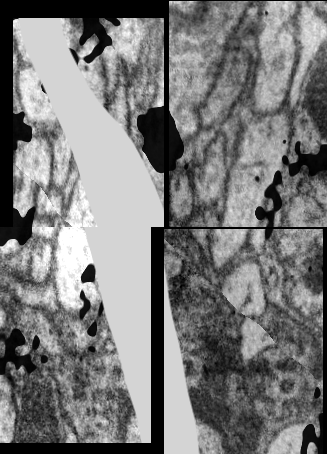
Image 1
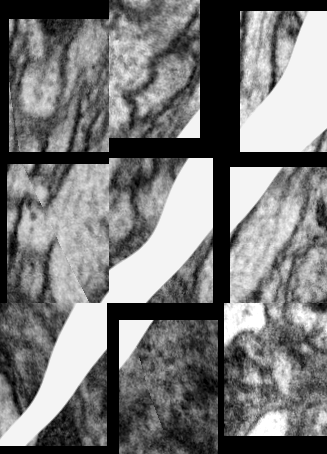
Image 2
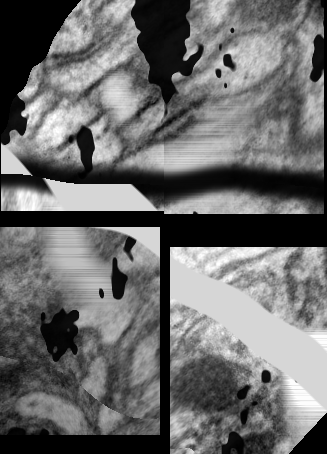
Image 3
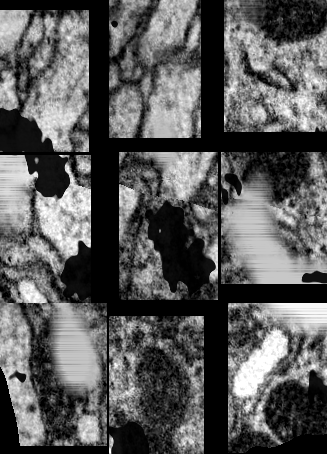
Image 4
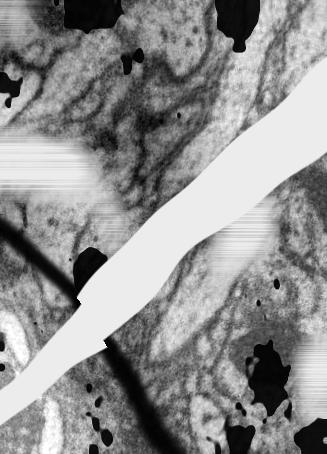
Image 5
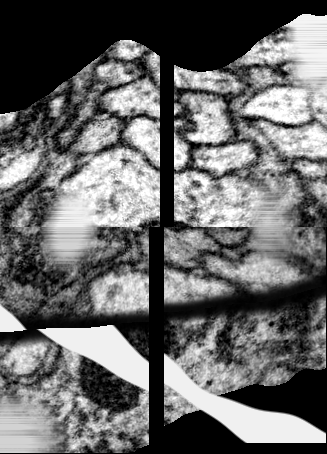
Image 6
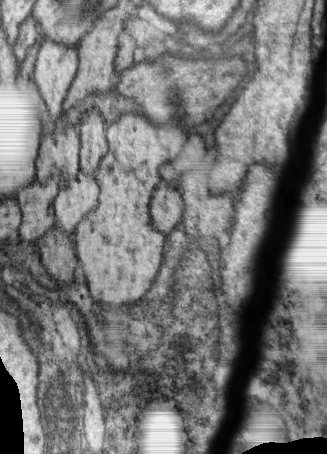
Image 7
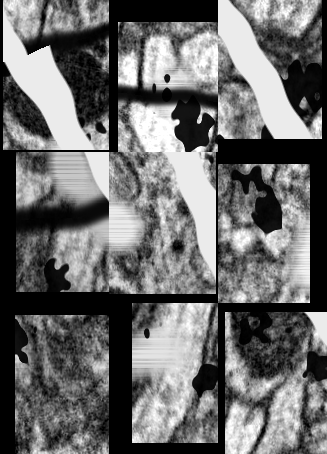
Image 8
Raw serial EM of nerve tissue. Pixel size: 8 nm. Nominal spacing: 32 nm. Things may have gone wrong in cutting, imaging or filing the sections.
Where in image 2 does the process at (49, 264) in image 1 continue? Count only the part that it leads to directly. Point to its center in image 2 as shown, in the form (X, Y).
(32, 281)

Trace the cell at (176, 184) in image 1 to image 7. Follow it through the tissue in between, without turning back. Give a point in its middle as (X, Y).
(167, 206)

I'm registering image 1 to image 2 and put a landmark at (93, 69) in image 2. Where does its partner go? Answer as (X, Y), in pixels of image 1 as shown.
(134, 68)

